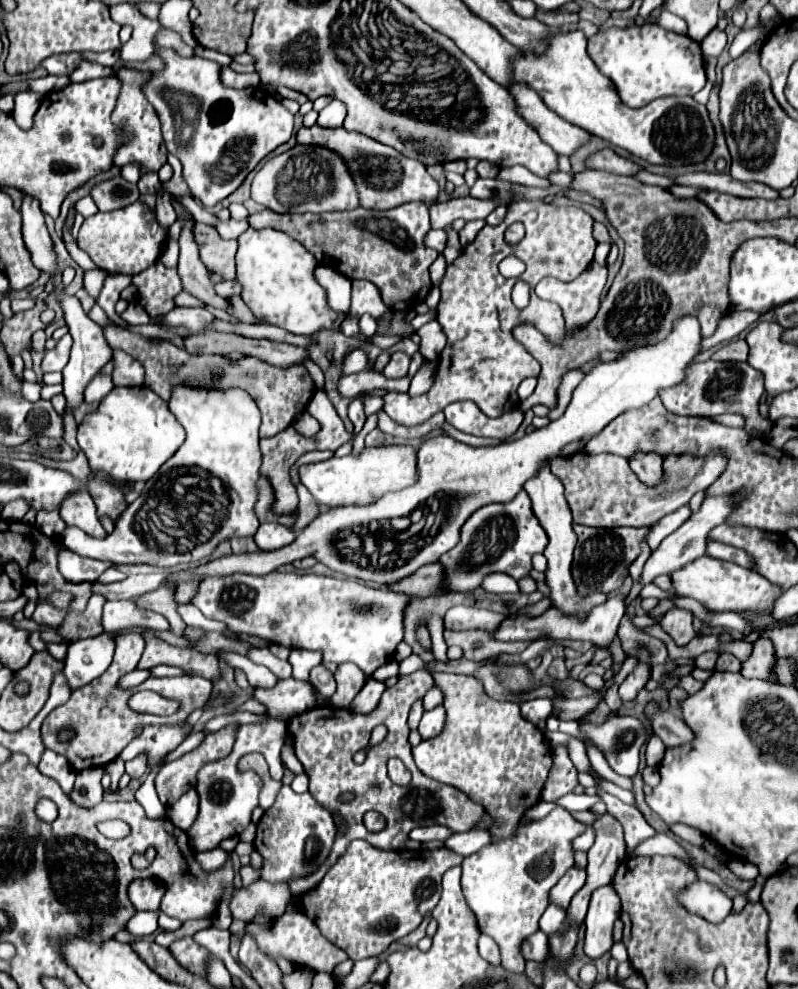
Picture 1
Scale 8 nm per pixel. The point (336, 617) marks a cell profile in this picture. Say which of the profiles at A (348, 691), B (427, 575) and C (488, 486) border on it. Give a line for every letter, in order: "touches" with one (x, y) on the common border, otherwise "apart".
A: touches (356, 666)
B: touches (401, 591)
C: touches (240, 572)

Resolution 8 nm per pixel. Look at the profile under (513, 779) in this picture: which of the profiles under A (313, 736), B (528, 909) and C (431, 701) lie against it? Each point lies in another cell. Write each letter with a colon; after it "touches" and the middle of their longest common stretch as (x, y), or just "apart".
A: touches (444, 783)
B: touches (507, 838)
C: touches (441, 691)

